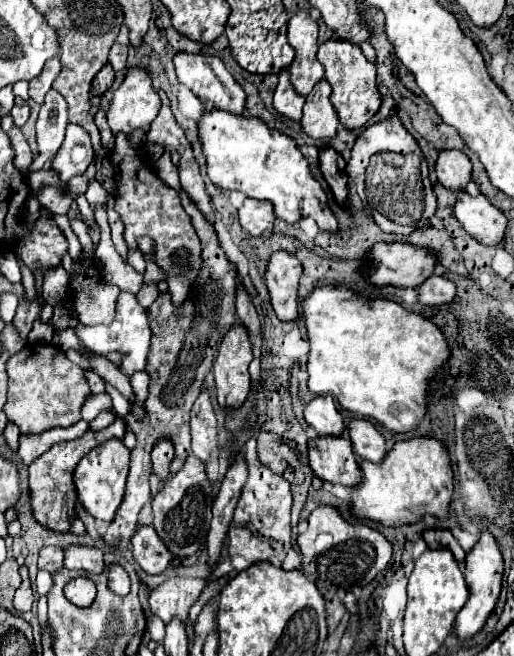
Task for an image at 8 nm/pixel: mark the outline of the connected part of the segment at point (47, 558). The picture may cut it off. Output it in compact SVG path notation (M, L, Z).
M44 547L40 551L38 557L38 567L46 569L46 571L58 571L58 567L64 565L64 555L62 555L62 547Z

